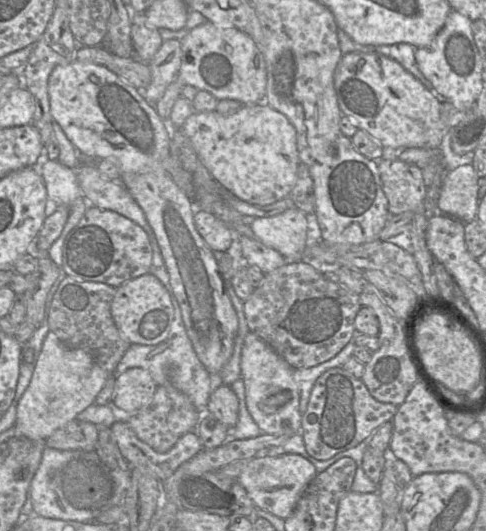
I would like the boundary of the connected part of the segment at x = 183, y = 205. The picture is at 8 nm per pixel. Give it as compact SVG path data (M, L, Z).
M72 60L68 63L60 64L53 69L48 80L48 94L50 101L50 113L53 117L53 120L62 128L67 138L78 151L81 158L87 158L88 160L100 160L108 158L114 159L118 163L121 172L120 181L144 211L146 219L156 236L157 243L159 245L162 257L170 276L170 285L179 304L185 329L189 339L192 342L193 348L208 372L213 376L217 376L233 354L235 337L238 331L238 317L232 305L230 297L226 291L226 281L219 271L215 253L206 244L195 226L194 213L196 211L196 207L194 206L192 199L183 190L181 190L172 179L173 158L171 154L171 137L167 126L165 125L163 119L159 116L155 108L156 105L151 105L150 103L148 103L139 94L138 88L129 84L127 81L123 80L121 77L119 77L106 67L77 60Z

